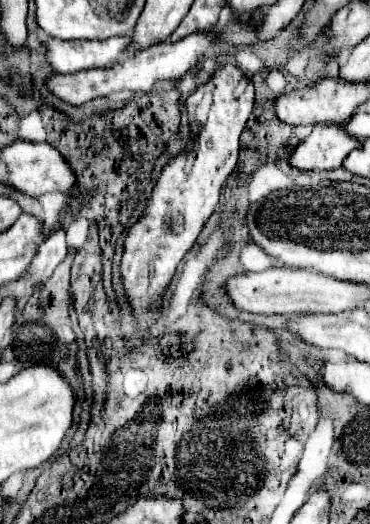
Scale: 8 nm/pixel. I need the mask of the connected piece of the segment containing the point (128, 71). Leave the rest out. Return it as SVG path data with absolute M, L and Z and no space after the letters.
M192 34L176 44L166 42L166 44L154 46L146 52L140 52L136 56L128 56L126 60L122 60L110 68L92 68L92 70L82 70L76 74L54 74L46 80L46 88L56 98L60 98L62 102L66 102L70 106L86 104L98 96L108 96L110 92L116 92L116 90L150 92L150 88L154 86L154 80L170 80L172 82L178 76L186 74L190 68L194 68L196 62L206 54L206 50L210 46L212 44L208 40L208 34Z

